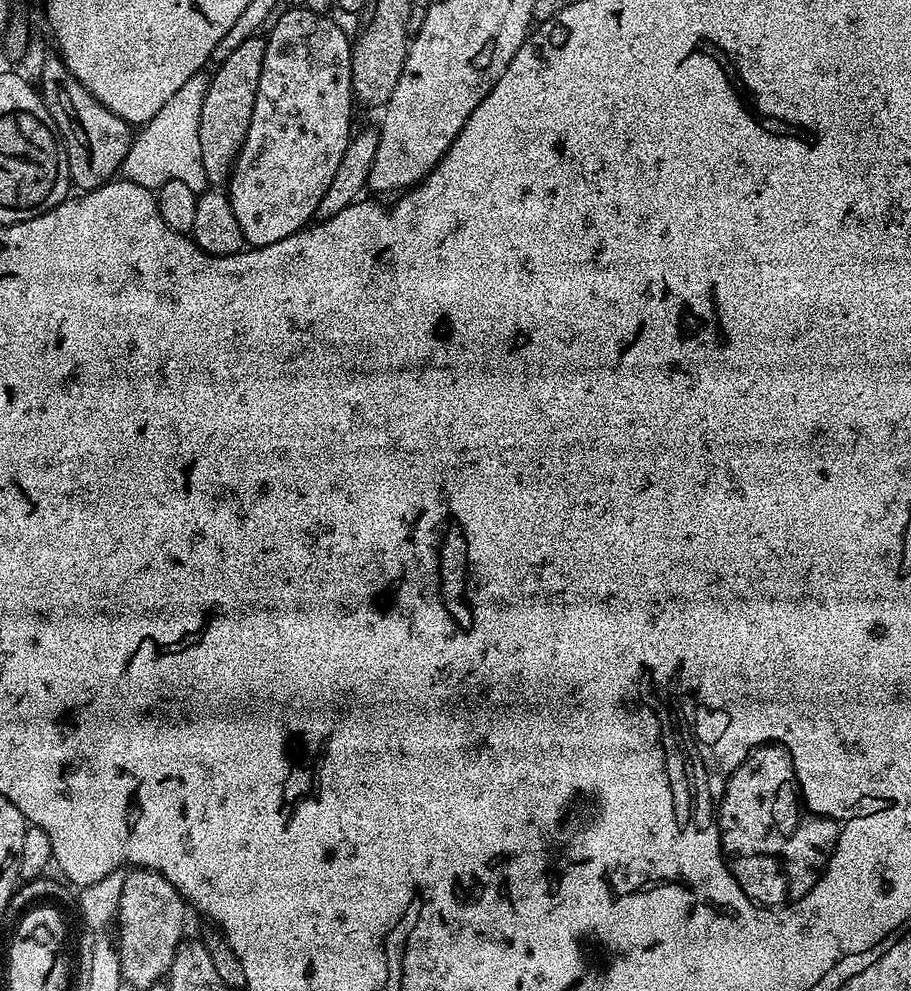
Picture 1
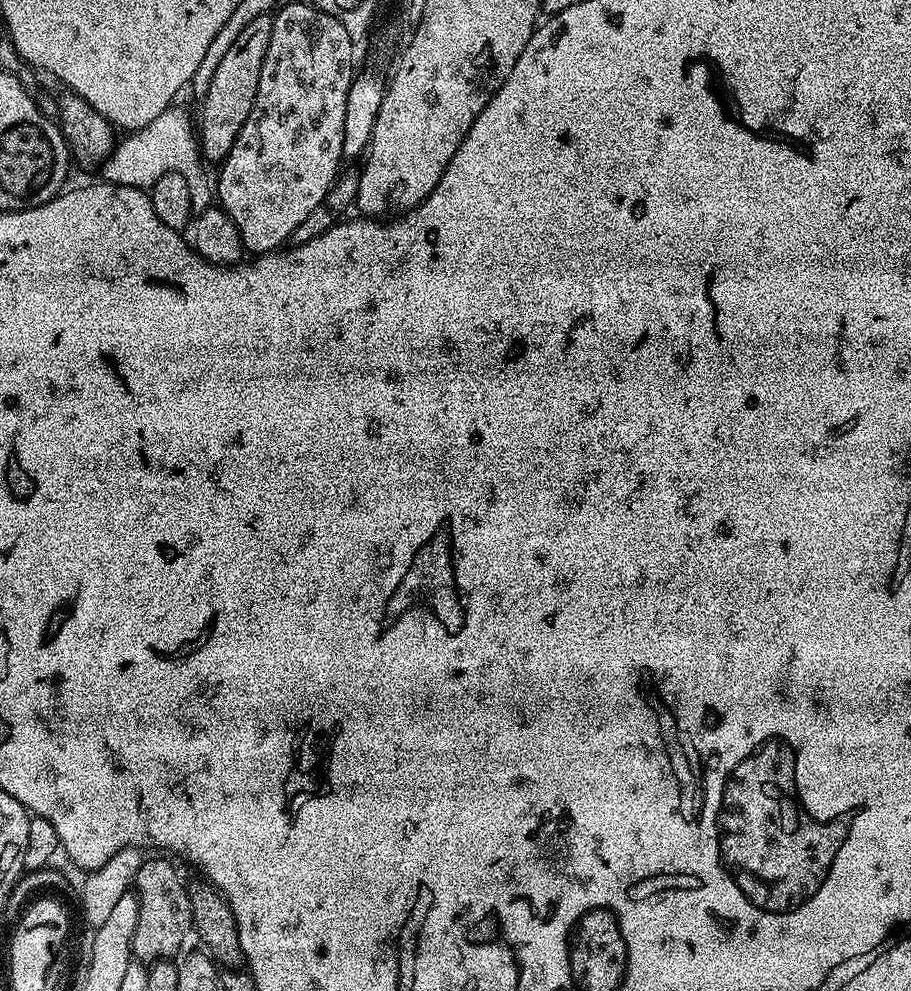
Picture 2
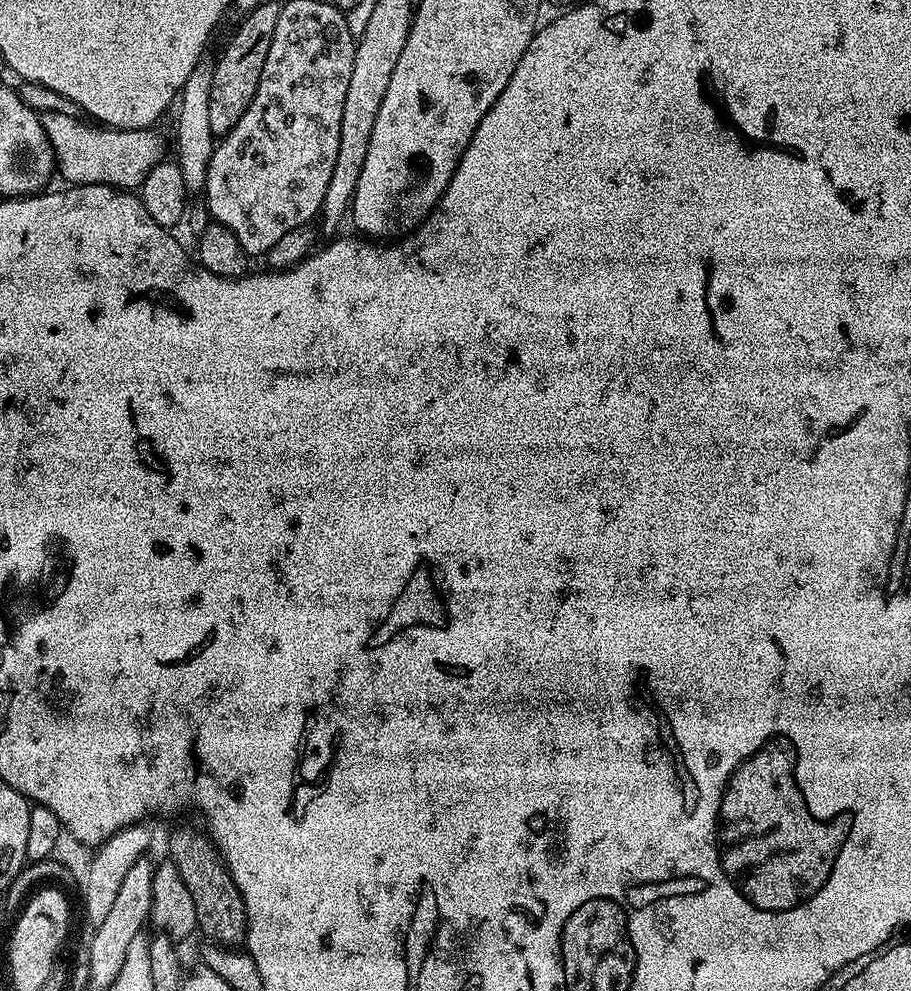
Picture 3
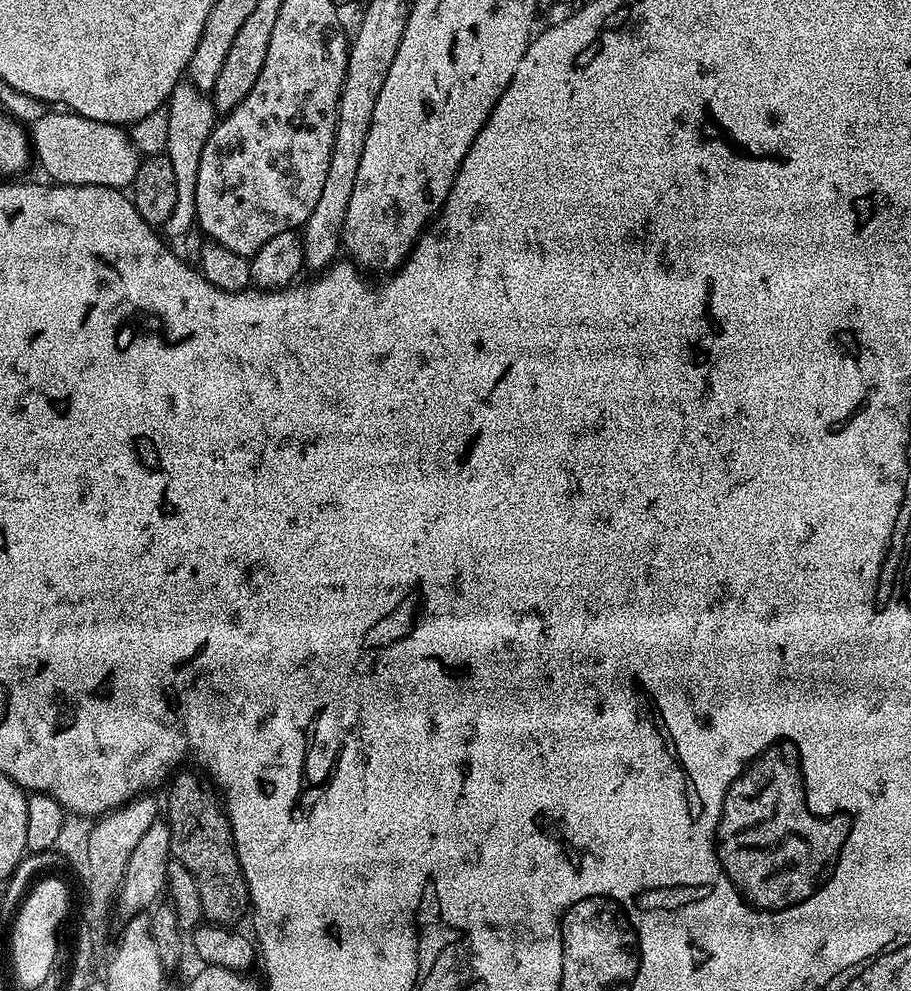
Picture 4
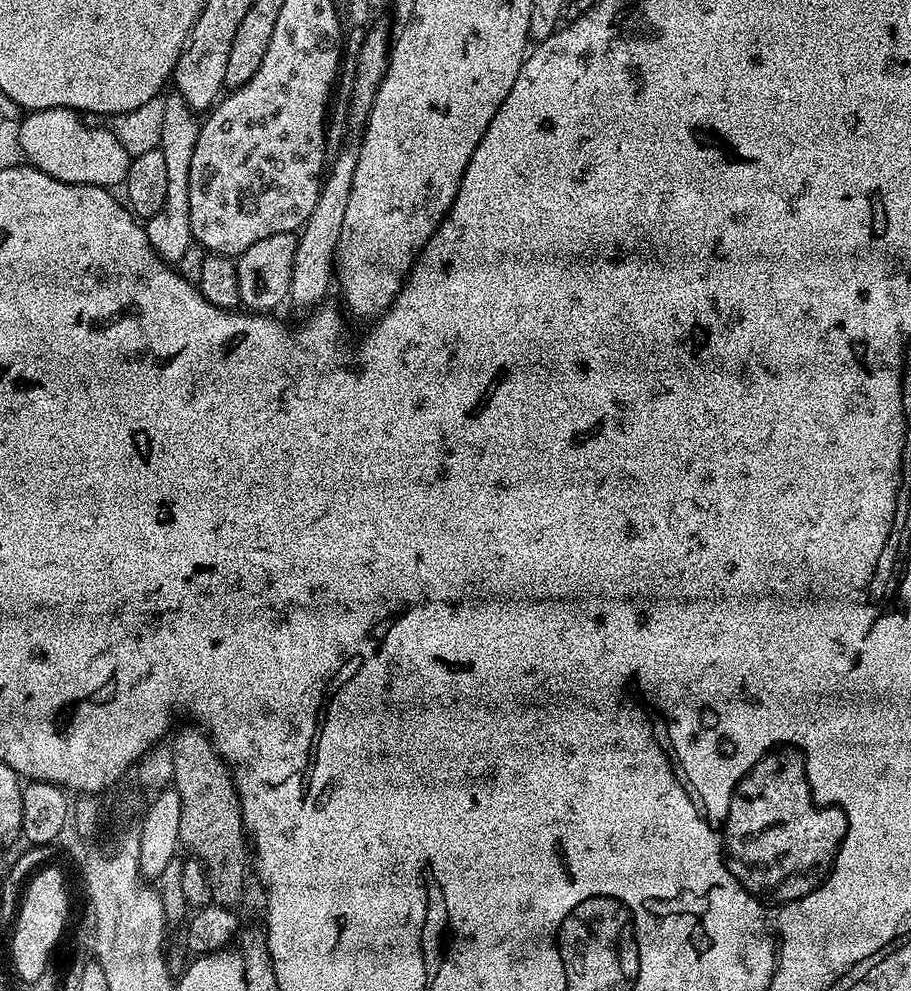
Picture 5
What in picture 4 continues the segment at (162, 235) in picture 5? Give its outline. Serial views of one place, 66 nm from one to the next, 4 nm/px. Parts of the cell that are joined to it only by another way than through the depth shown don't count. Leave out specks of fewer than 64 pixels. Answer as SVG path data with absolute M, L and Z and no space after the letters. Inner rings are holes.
M181 82L174 86L168 97L169 134L166 141L170 163L174 166L177 186L177 202L170 218L162 226L165 237L179 238L194 228L196 224L196 187L198 186L198 162L202 158L202 150L206 147L206 138L216 129L218 113L212 104L211 95L202 93L191 82Z

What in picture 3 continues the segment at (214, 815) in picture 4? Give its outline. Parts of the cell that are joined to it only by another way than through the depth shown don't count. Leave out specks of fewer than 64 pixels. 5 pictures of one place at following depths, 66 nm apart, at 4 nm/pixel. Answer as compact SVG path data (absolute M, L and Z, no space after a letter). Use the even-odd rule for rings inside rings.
M182 826L173 832L168 848L169 859L179 868L180 876L192 897L199 933L203 933L205 939L225 947L241 945L247 935L245 903L211 837L201 829L198 831L190 826Z

